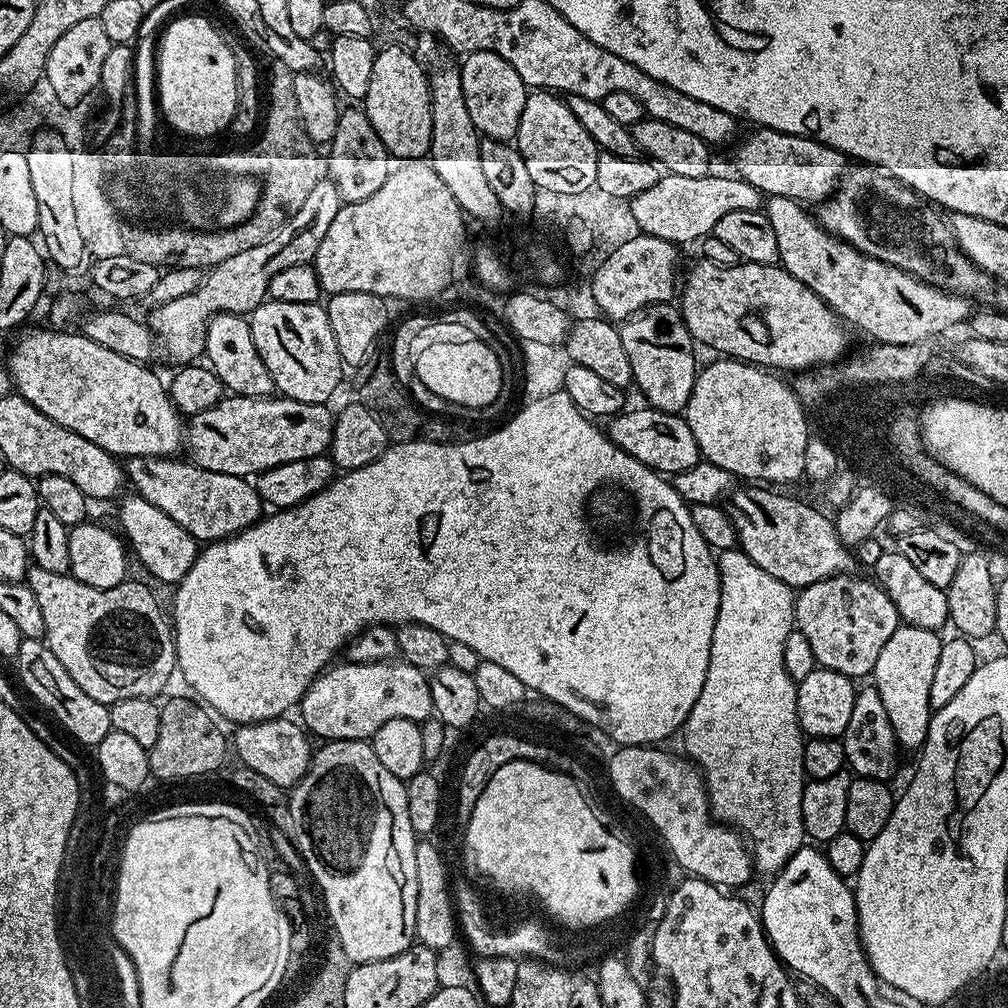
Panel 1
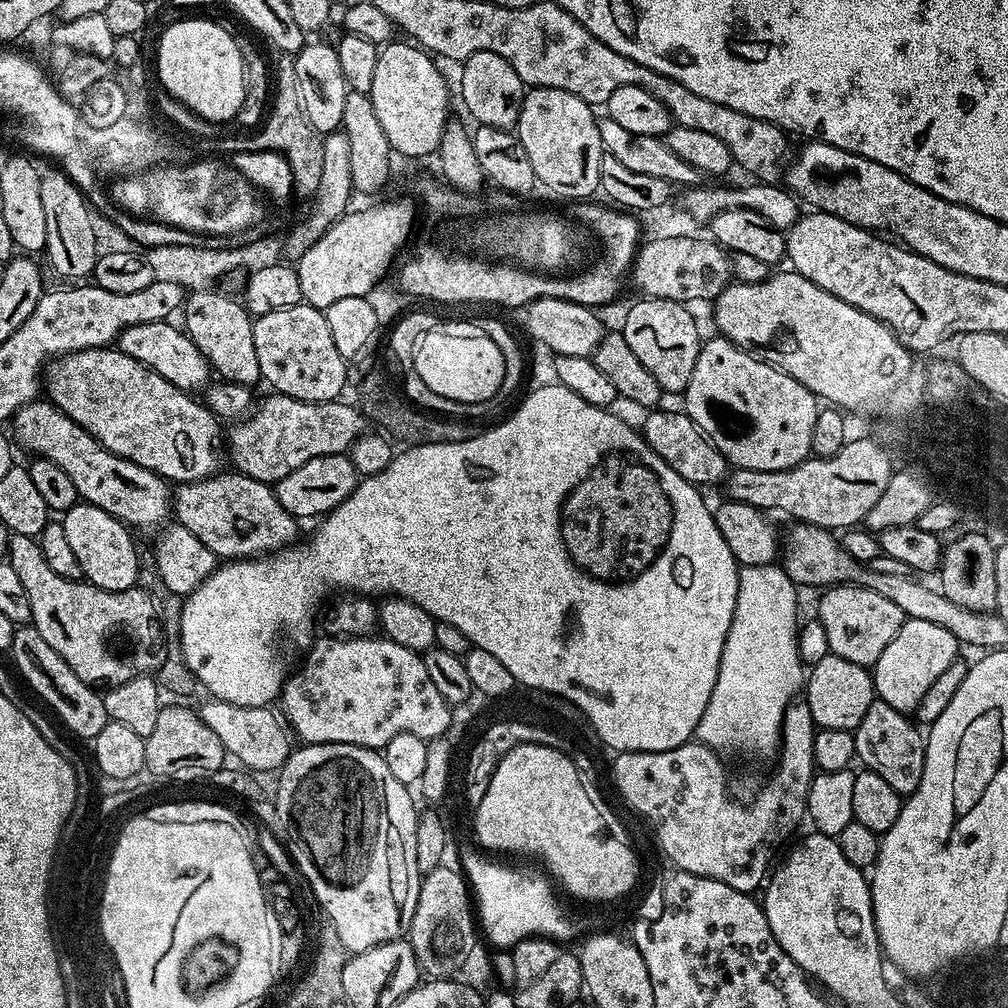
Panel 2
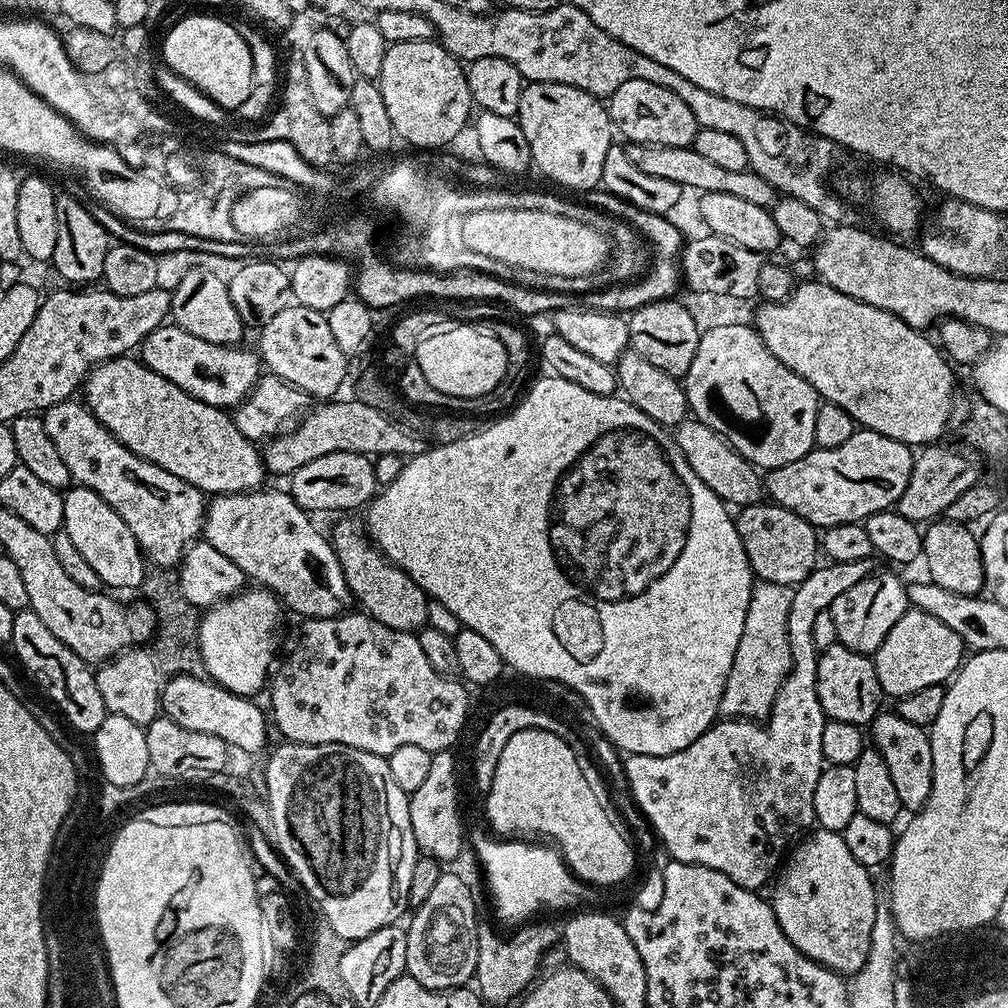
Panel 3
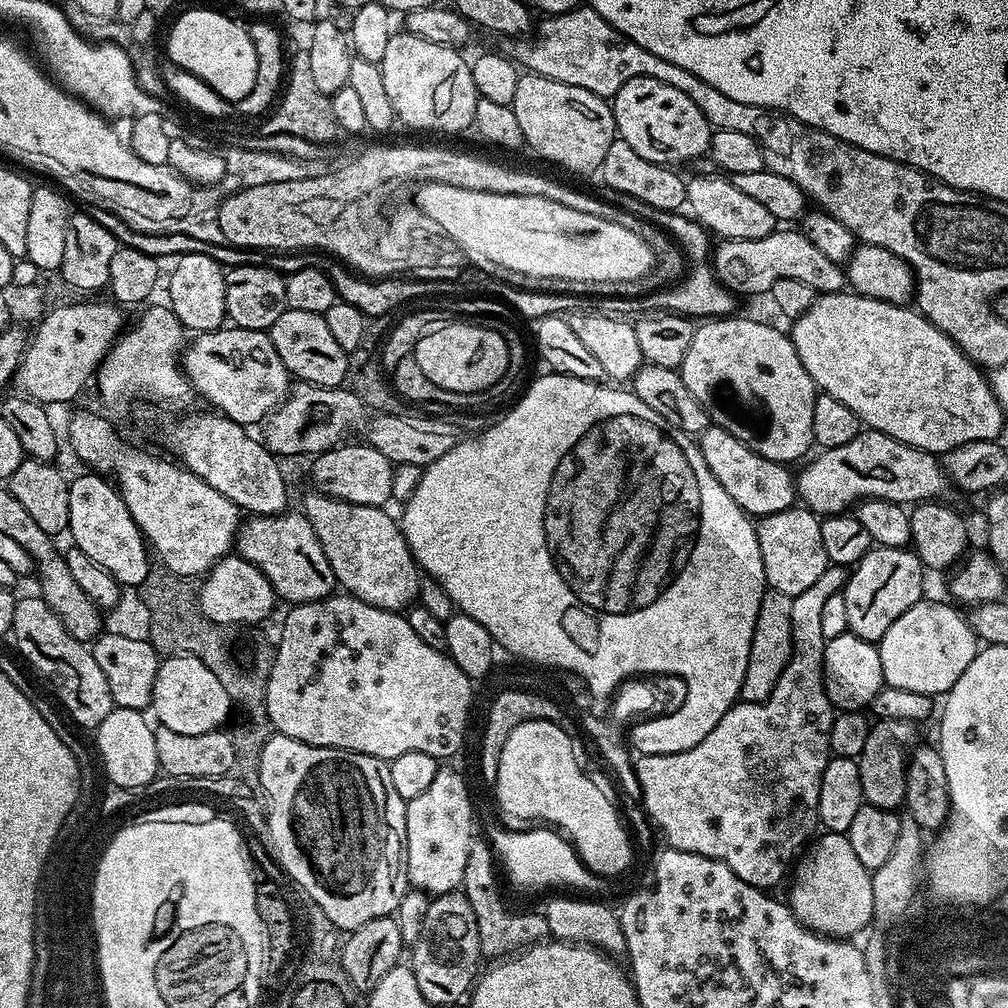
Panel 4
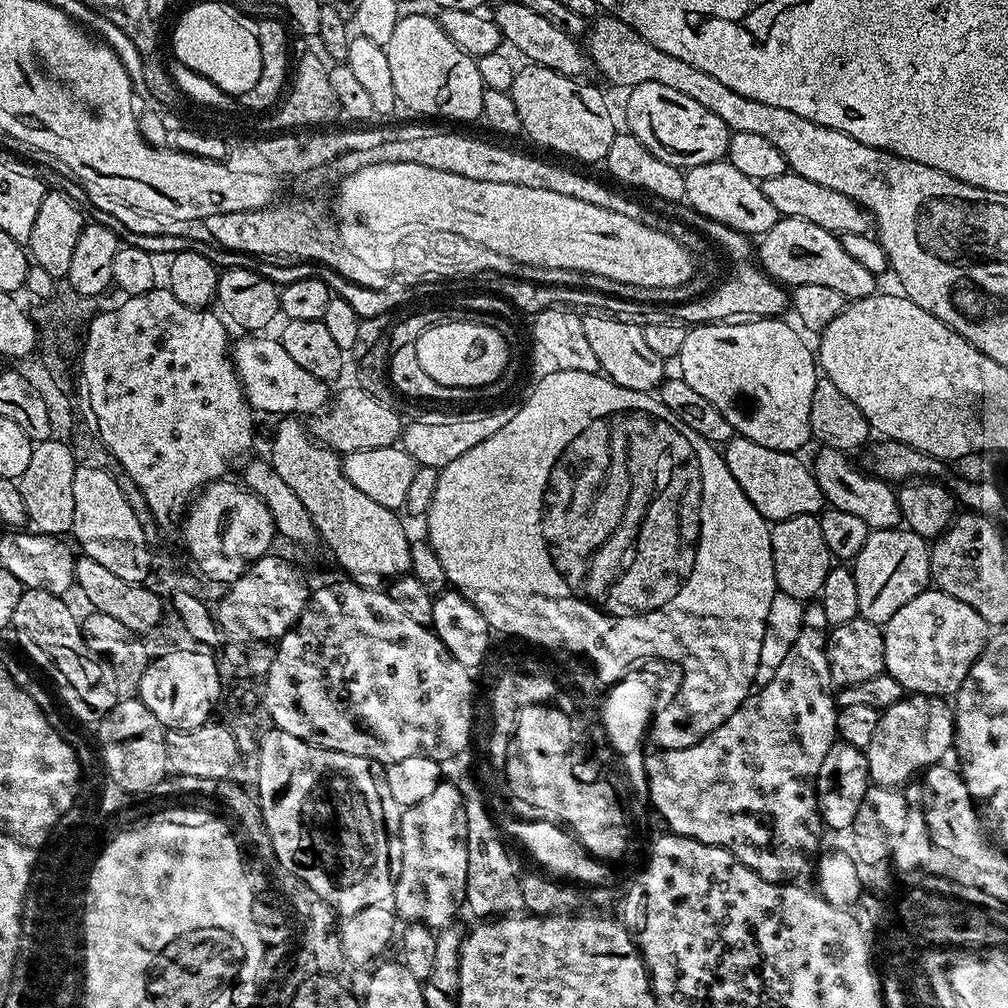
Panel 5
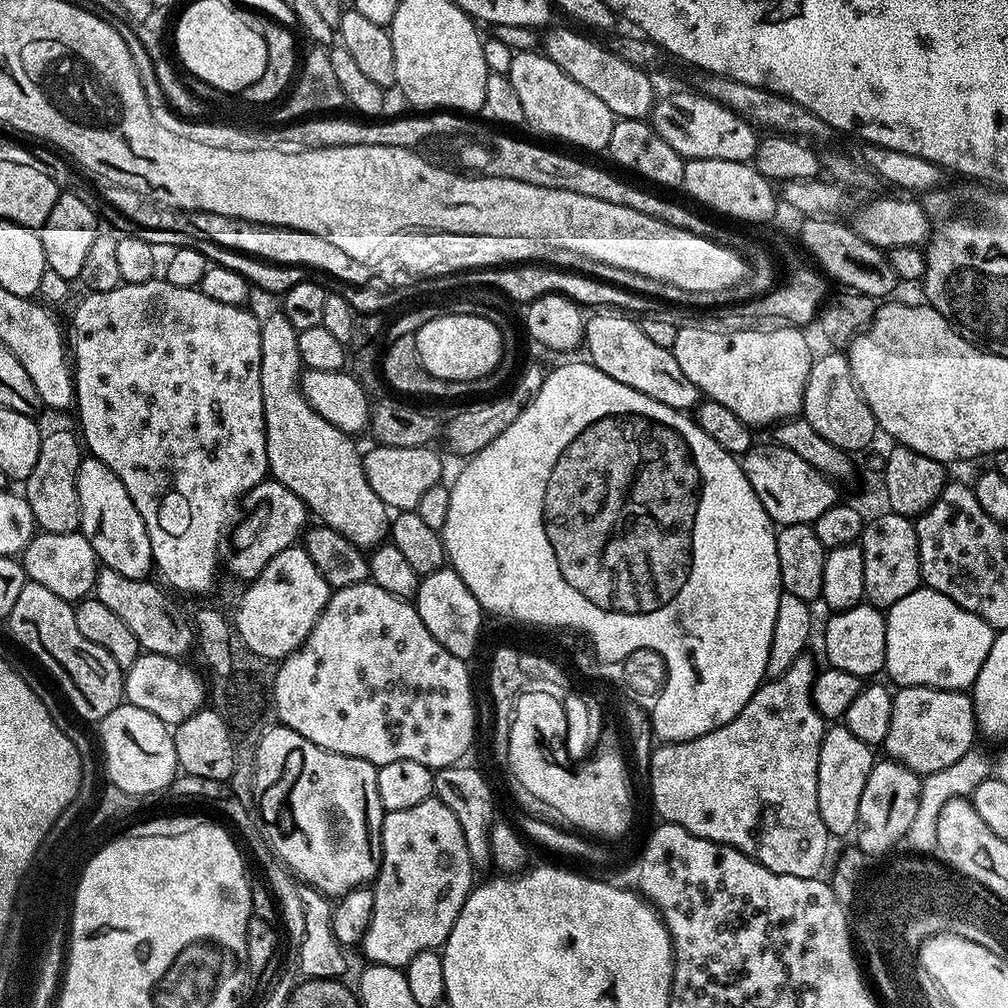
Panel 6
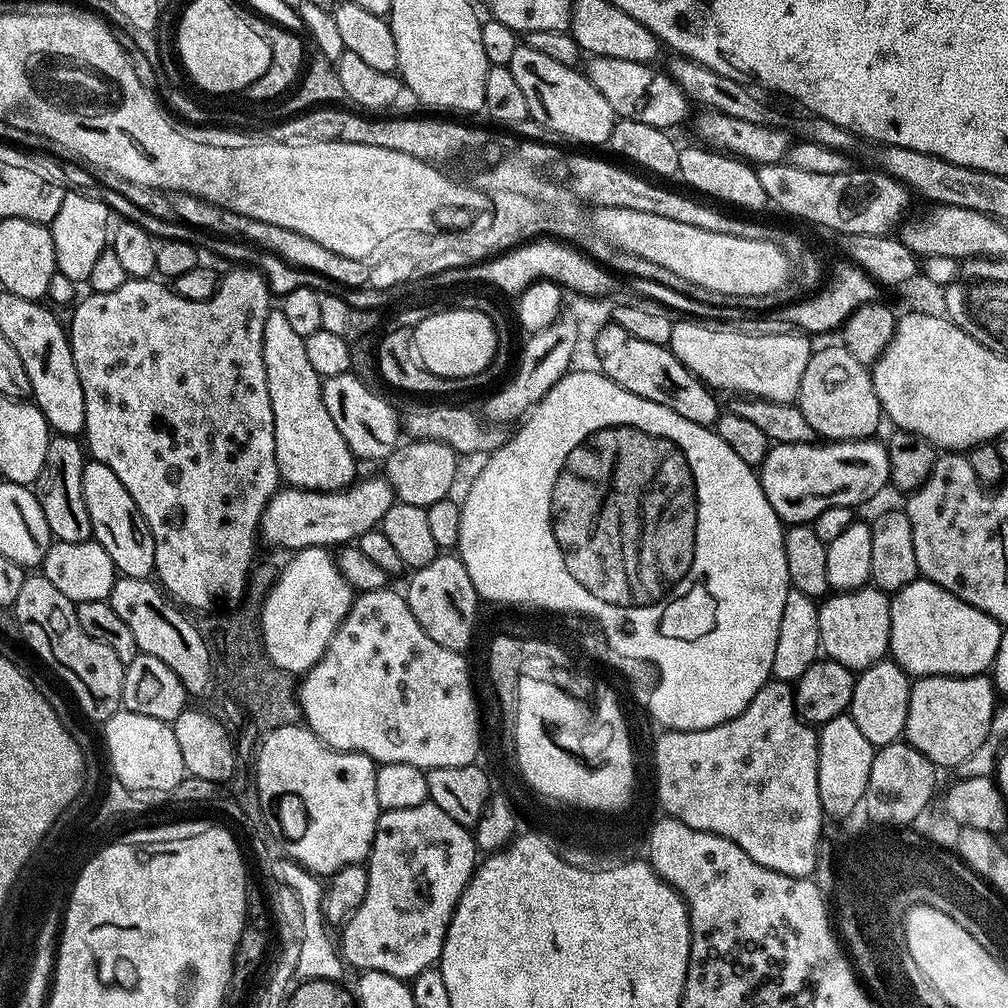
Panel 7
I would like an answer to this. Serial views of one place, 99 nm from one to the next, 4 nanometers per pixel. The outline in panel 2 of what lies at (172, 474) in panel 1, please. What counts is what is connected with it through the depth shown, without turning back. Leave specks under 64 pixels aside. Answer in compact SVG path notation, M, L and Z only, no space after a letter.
M238 471L226 472L219 472L202 480L185 481L177 487L177 492L175 489L172 510L177 523L190 530L204 546L209 547L211 552L222 560L254 558L271 551L279 551L283 544L293 543L297 539L297 519L278 502L275 489Z

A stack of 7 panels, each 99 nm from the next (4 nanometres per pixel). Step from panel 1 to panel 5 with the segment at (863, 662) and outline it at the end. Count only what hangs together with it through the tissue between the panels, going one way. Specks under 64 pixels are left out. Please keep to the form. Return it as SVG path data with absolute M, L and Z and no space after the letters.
M904 526L869 531L866 546L858 550L851 565L858 592L859 619L881 626L888 624L910 598L918 598L929 587L929 547L929 541Z

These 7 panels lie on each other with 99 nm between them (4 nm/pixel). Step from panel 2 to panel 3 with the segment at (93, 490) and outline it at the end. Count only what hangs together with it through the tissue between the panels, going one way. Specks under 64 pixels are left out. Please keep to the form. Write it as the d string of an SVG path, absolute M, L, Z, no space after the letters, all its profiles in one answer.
M79 399L63 400L44 409L44 429L58 446L62 462L79 487L94 490L130 526L140 551L160 570L172 570L184 559L184 551L201 535L206 496L190 482L182 482L170 470L146 462L126 448Z

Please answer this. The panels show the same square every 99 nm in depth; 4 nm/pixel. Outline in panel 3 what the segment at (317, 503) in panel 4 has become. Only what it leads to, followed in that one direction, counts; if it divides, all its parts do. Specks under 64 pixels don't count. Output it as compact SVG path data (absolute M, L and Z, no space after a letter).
M340 518L330 531L330 541L341 563L342 574L345 575L355 603L369 616L382 622L382 626L390 626L390 630L402 630L413 634L428 623L428 602L430 597L396 564L392 564L380 553L366 535L363 523L352 518Z

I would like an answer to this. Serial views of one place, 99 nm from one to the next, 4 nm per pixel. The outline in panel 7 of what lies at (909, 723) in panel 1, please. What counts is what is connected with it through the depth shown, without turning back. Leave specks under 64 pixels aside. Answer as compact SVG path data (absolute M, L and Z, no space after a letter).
M917 578L891 597L890 606L890 649L895 660L909 677L921 676L978 676L987 673L996 663L1002 625L999 620L962 602L954 594L947 592L934 582Z

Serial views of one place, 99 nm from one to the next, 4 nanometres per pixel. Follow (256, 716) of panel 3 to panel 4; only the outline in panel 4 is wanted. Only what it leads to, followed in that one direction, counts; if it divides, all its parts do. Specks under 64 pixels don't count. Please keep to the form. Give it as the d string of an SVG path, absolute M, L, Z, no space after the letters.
M170 656L161 659L160 669L154 678L151 715L162 728L175 730L177 734L206 734L223 729L228 715L234 712L232 699L226 694L222 682L201 660L194 656Z

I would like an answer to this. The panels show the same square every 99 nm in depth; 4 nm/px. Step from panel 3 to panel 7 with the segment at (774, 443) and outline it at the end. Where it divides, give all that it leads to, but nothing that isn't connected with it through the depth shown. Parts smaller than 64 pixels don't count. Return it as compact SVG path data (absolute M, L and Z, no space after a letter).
M682 318L676 320L674 330L670 334L670 342L667 347L672 349L672 353L676 355L682 363L686 365L693 372L699 380L704 381L709 388L713 390L719 390L724 392L736 392L732 394L743 394L748 398L755 398L757 400L769 400L770 402L778 402L779 404L793 403L799 397L800 383L802 382L802 374L806 370L806 366L810 362L812 353L814 351L814 344L811 344L807 335L801 334L796 330L780 330L784 332L768 332L765 336L751 336L748 332L727 332L724 328L707 328L704 324L699 324L696 320L682 320Z

